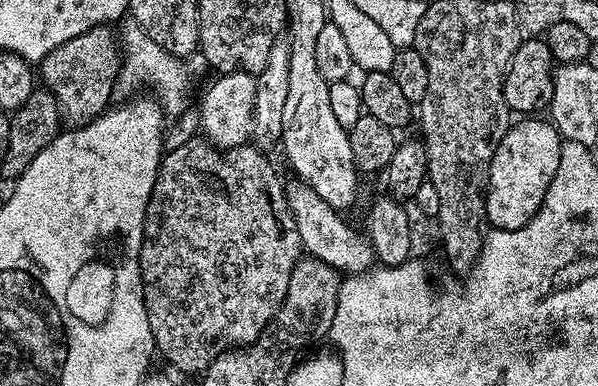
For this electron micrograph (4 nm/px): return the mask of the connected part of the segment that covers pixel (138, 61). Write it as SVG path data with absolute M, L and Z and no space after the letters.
M126 22L121 24L122 31L120 27L122 69L118 72L117 90L134 91L147 83L148 86L154 87L155 93L158 94L154 94L157 102L167 116L177 117L184 114L191 106L190 98L193 97L198 82L205 77L206 71L208 72L206 58L200 53L185 57L168 53L160 49L160 45L156 45L156 41L152 41L152 37L148 37L148 33L144 33L138 23Z

